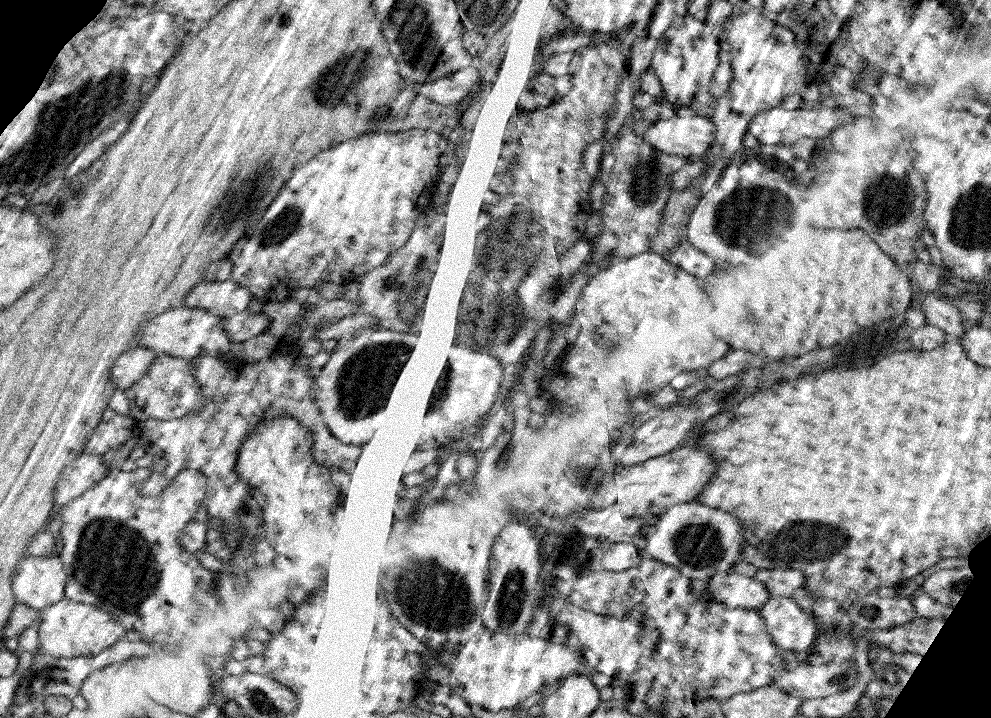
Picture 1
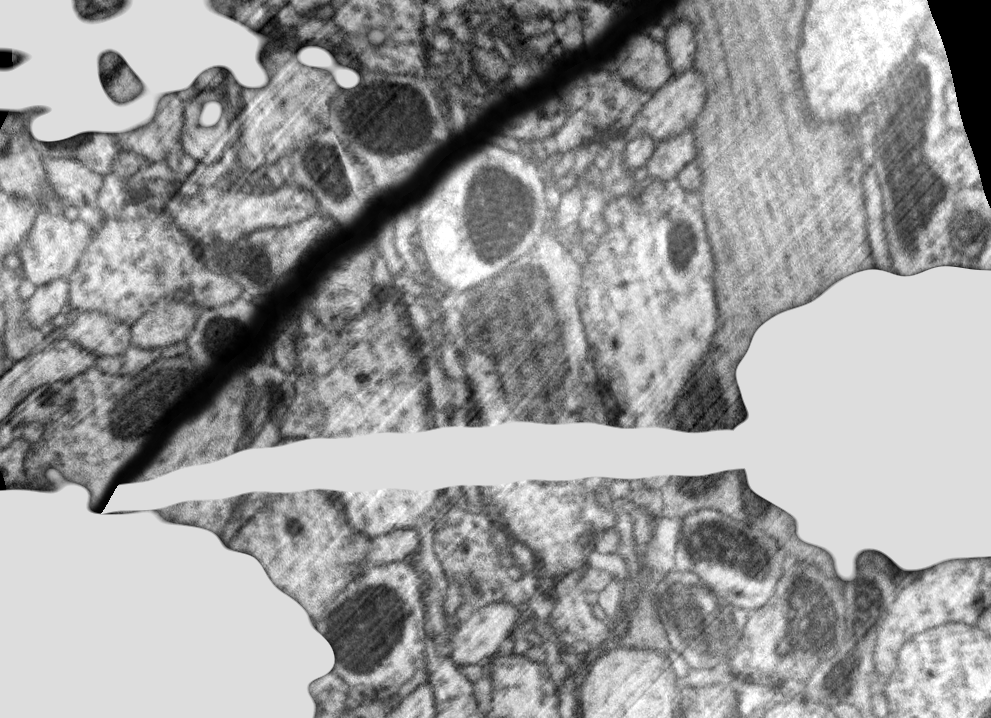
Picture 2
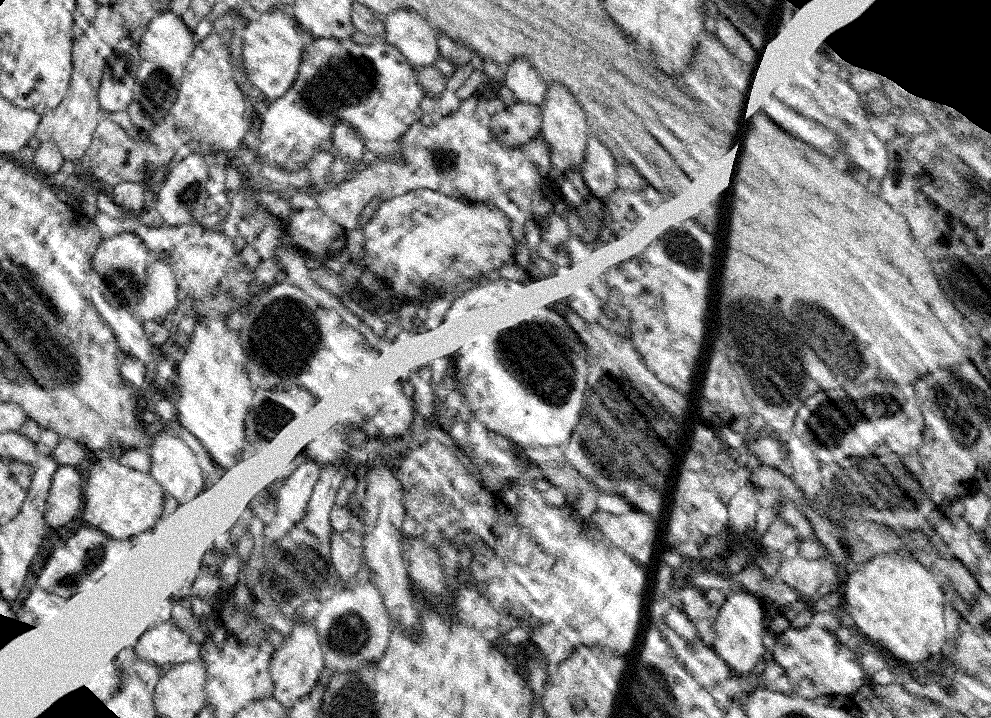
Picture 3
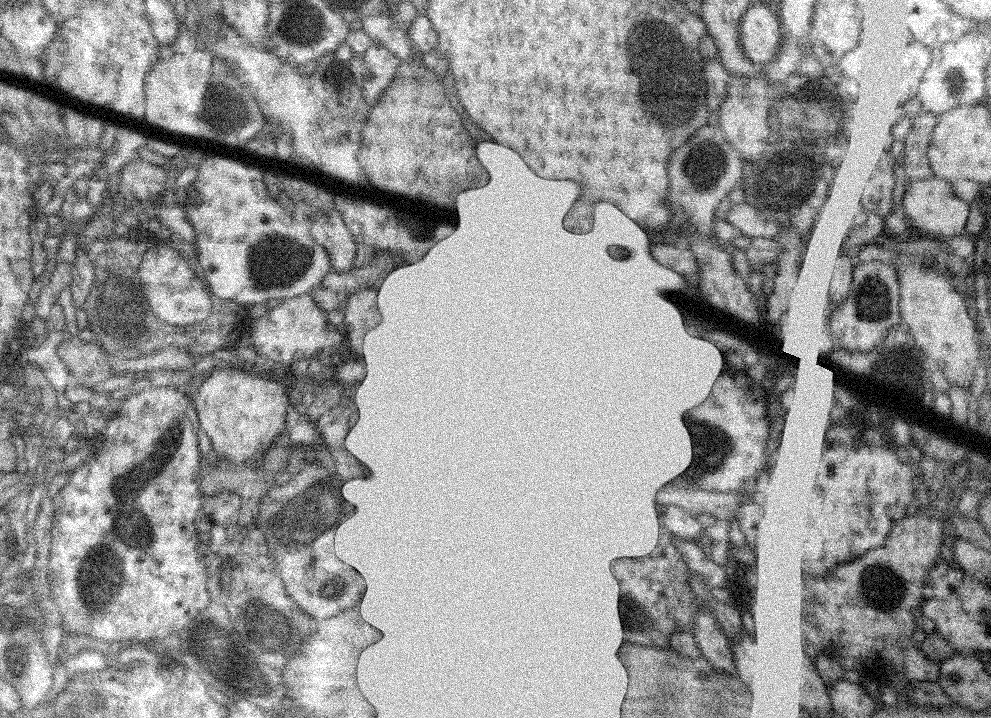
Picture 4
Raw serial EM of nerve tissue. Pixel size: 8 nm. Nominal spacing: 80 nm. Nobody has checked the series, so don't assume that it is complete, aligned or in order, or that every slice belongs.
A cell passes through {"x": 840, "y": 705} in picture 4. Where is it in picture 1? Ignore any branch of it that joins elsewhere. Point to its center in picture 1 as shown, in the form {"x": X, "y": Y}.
{"x": 127, "y": 368}

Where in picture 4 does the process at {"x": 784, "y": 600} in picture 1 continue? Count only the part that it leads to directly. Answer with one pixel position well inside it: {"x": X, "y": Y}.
{"x": 761, "y": 34}

